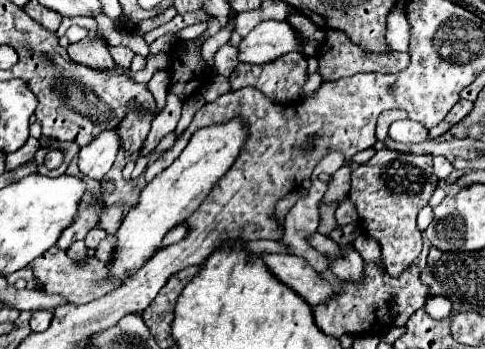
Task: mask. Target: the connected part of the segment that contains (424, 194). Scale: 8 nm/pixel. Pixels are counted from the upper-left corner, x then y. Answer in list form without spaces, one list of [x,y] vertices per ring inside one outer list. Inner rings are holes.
[[[381,149],[351,173],[349,199],[357,207],[365,233],[379,241],[389,275],[399,275],[421,253],[421,231],[417,229],[415,217],[429,203],[437,187],[431,159],[431,155],[405,155]]]

